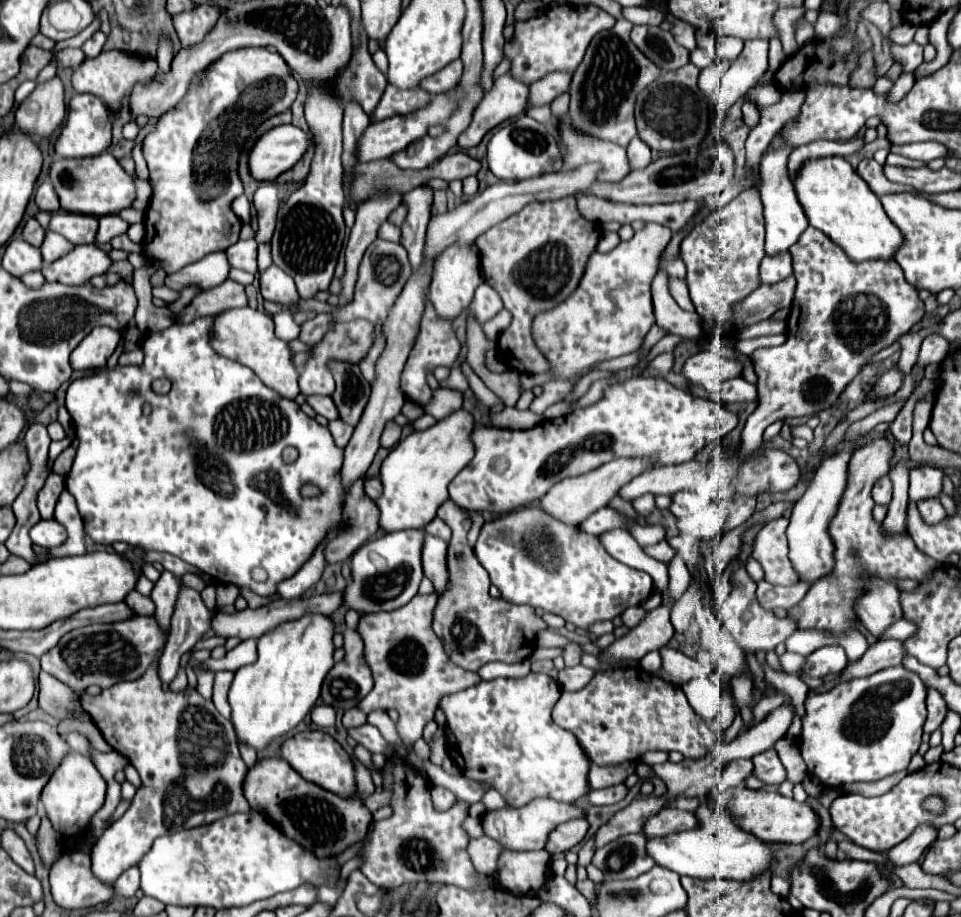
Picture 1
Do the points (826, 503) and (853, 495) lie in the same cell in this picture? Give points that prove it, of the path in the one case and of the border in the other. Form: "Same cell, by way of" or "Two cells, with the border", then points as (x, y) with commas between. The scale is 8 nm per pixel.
Two cells, with the border (834, 557), (834, 541), (831, 539), (828, 528), (831, 519), (837, 512), (843, 491), (846, 489), (848, 466), (850, 465), (853, 451)

